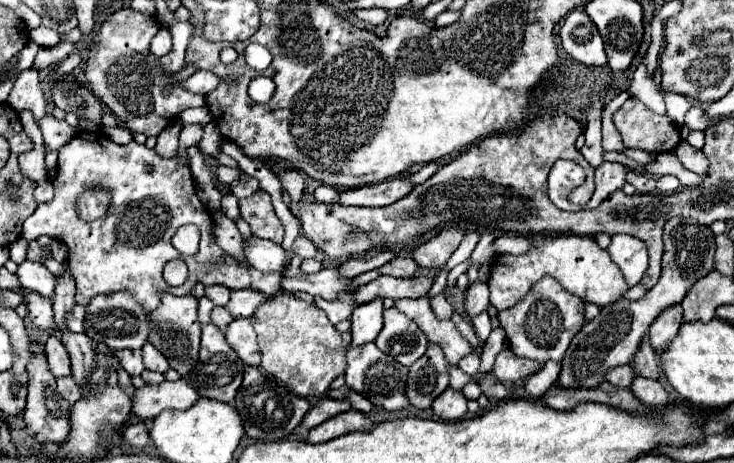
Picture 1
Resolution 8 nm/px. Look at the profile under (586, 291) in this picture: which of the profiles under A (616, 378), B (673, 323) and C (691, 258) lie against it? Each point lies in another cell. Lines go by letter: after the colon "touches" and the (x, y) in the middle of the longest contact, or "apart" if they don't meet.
A: apart
B: apart
C: touches (612, 303)

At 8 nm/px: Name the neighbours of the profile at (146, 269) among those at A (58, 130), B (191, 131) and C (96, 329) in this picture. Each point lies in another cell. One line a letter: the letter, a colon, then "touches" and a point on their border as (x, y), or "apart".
A: touches (68, 142)
B: touches (181, 161)
C: touches (120, 291)

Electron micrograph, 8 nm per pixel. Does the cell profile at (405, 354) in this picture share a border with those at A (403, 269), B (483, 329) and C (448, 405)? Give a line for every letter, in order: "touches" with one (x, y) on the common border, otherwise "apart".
A: apart
B: apart
C: apart

